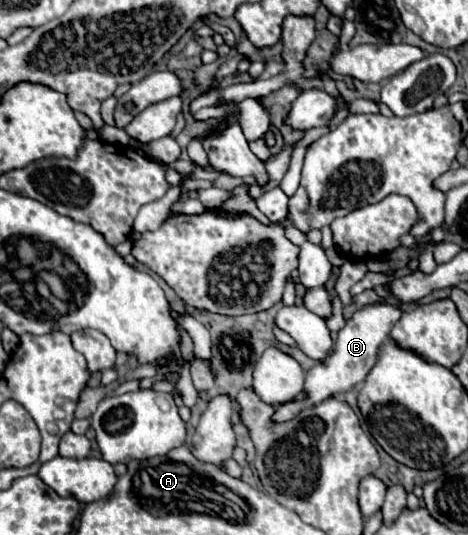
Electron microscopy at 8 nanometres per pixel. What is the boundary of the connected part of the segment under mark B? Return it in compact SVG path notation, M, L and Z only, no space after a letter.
M378 303L378 305L366 305L360 311L356 311L352 315L352 319L346 321L346 327L342 331L338 331L336 335L336 343L334 343L334 353L332 357L322 365L316 363L312 369L308 369L306 373L306 383L304 383L304 391L308 393L308 399L304 403L286 403L282 405L276 413L274 413L274 421L288 421L292 419L300 409L320 403L332 395L342 395L346 391L350 391L354 385L362 383L368 375L368 371L376 365L378 359L378 351L380 345L386 343L390 329L394 327L394 323L400 319L400 309L390 305L390 303Z

